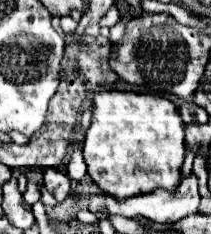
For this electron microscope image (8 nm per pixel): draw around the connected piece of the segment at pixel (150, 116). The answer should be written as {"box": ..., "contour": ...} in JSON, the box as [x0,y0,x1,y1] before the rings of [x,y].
{"box":[84,90,184,200],"contour":[[[106,90],[94,96],[92,124],[84,140],[84,160],[88,174],[106,194],[124,200],[158,188],[176,190],[184,154],[184,122],[170,100],[120,90]]]}

